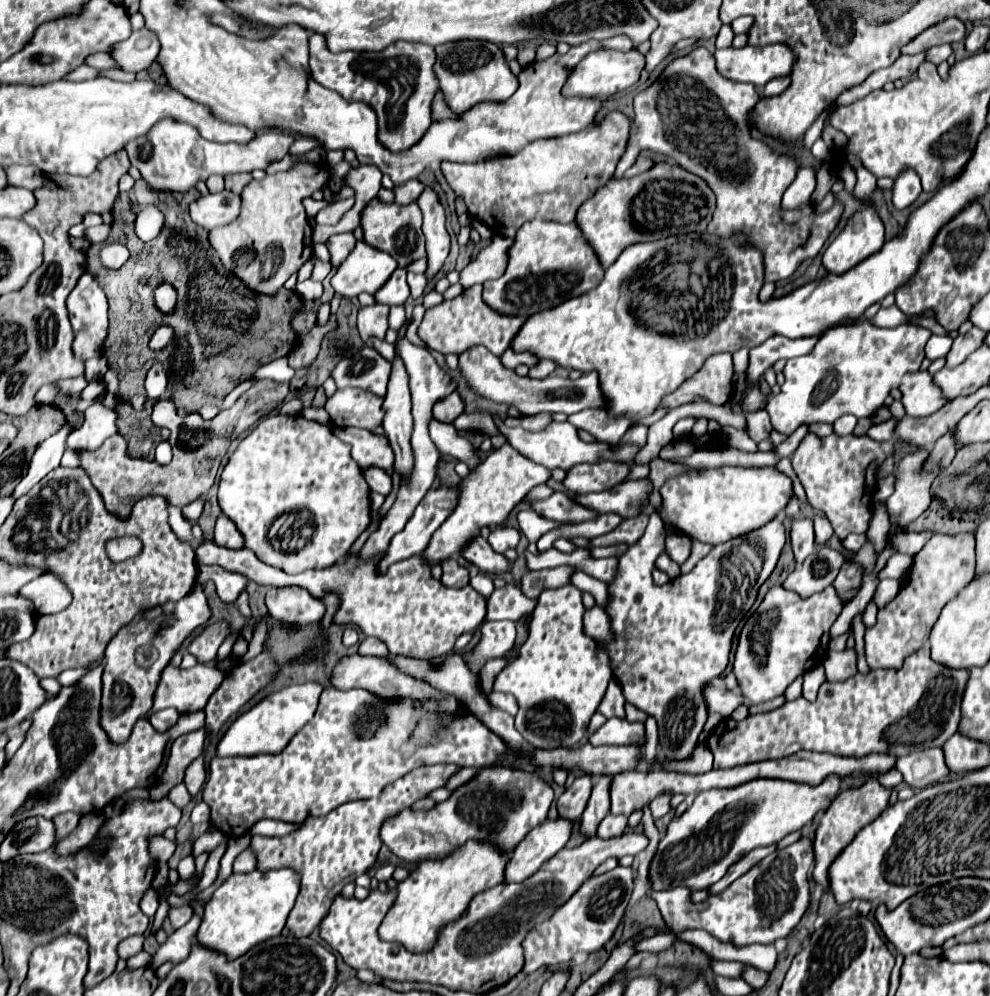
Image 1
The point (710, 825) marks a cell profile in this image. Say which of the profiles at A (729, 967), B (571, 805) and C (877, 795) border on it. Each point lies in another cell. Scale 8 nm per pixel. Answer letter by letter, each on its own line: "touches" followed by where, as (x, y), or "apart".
A: apart
B: apart
C: touches (853, 789)

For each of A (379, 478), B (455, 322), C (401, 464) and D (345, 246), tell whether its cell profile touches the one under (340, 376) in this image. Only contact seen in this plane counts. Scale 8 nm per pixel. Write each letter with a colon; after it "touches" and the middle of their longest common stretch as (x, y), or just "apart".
A: apart
B: apart
C: touches (388, 380)
D: apart

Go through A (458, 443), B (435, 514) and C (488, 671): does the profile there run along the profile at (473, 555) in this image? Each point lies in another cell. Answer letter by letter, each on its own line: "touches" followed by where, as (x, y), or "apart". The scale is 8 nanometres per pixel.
A: apart
B: apart
C: apart

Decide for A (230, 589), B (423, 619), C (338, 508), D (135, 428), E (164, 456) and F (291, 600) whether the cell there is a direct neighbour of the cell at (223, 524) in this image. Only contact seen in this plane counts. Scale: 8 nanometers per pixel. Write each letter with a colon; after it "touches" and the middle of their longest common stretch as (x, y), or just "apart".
A: apart
B: touches (226, 547)
C: touches (235, 526)
D: apart
E: apart
F: apart

